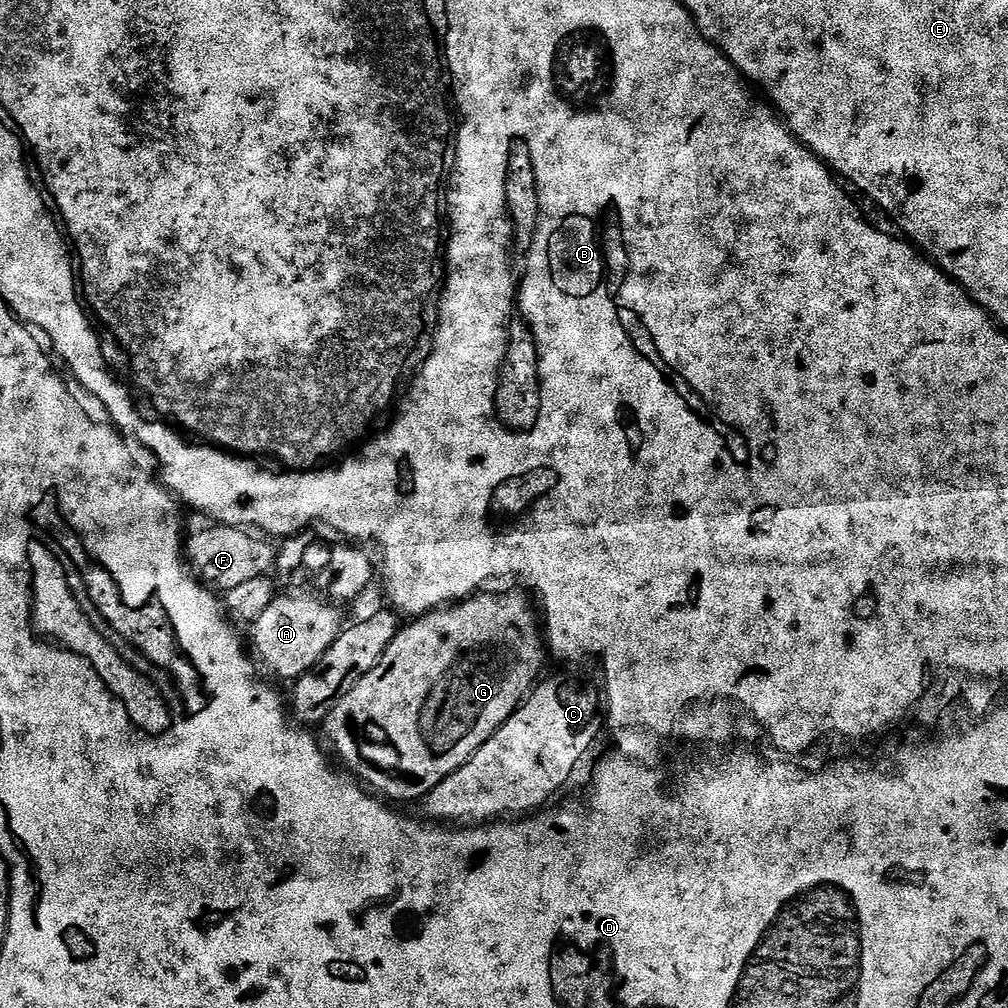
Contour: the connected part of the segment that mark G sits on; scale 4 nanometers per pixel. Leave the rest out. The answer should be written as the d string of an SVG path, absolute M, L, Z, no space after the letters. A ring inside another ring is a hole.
M484 590L479 594L473 594L466 600L453 602L443 608L436 609L435 612L428 613L426 616L405 623L397 632L394 642L390 642L390 646L386 646L386 654L382 654L382 658L374 666L374 670L367 672L336 703L334 710L330 710L330 714L324 719L322 731L328 735L333 750L340 755L341 761L339 760L339 763L349 773L355 774L365 785L371 786L381 797L387 798L389 801L416 799L419 801L428 792L434 790L448 775L454 774L516 713L517 708L524 703L524 697L536 687L541 679L542 673L540 671L544 668L544 652L546 656L546 632L542 627L542 620L537 609L535 607L532 607L533 609L524 608L525 593L523 591L520 591L521 593L488 591Z

